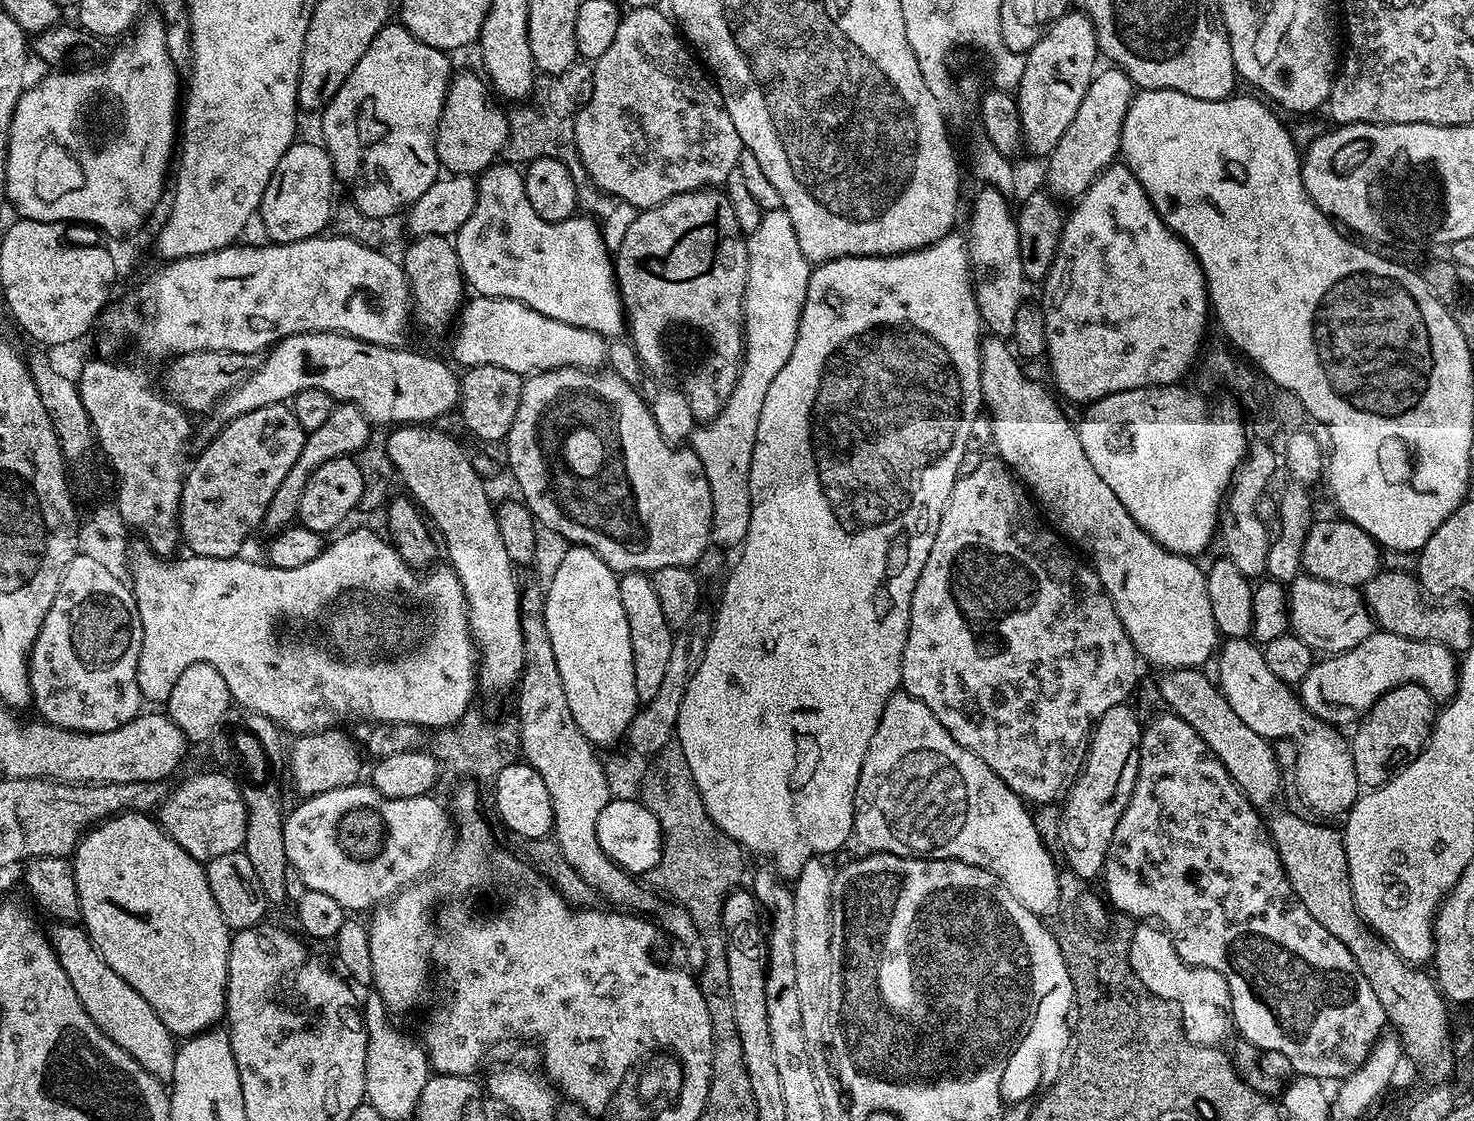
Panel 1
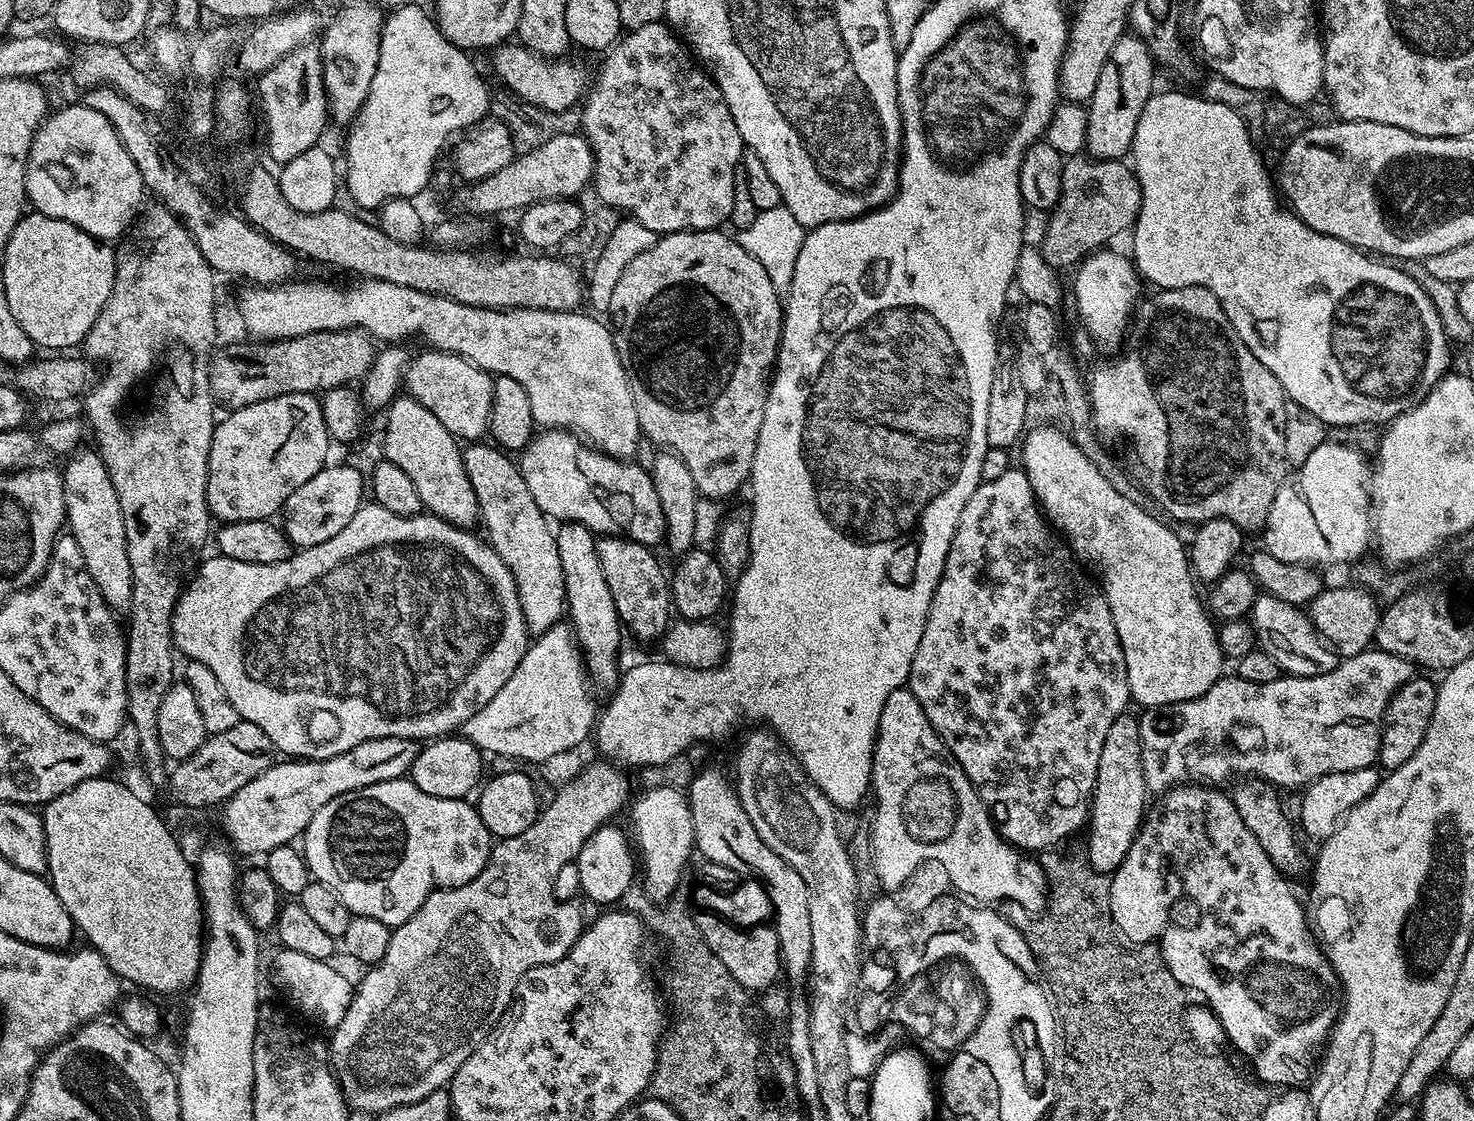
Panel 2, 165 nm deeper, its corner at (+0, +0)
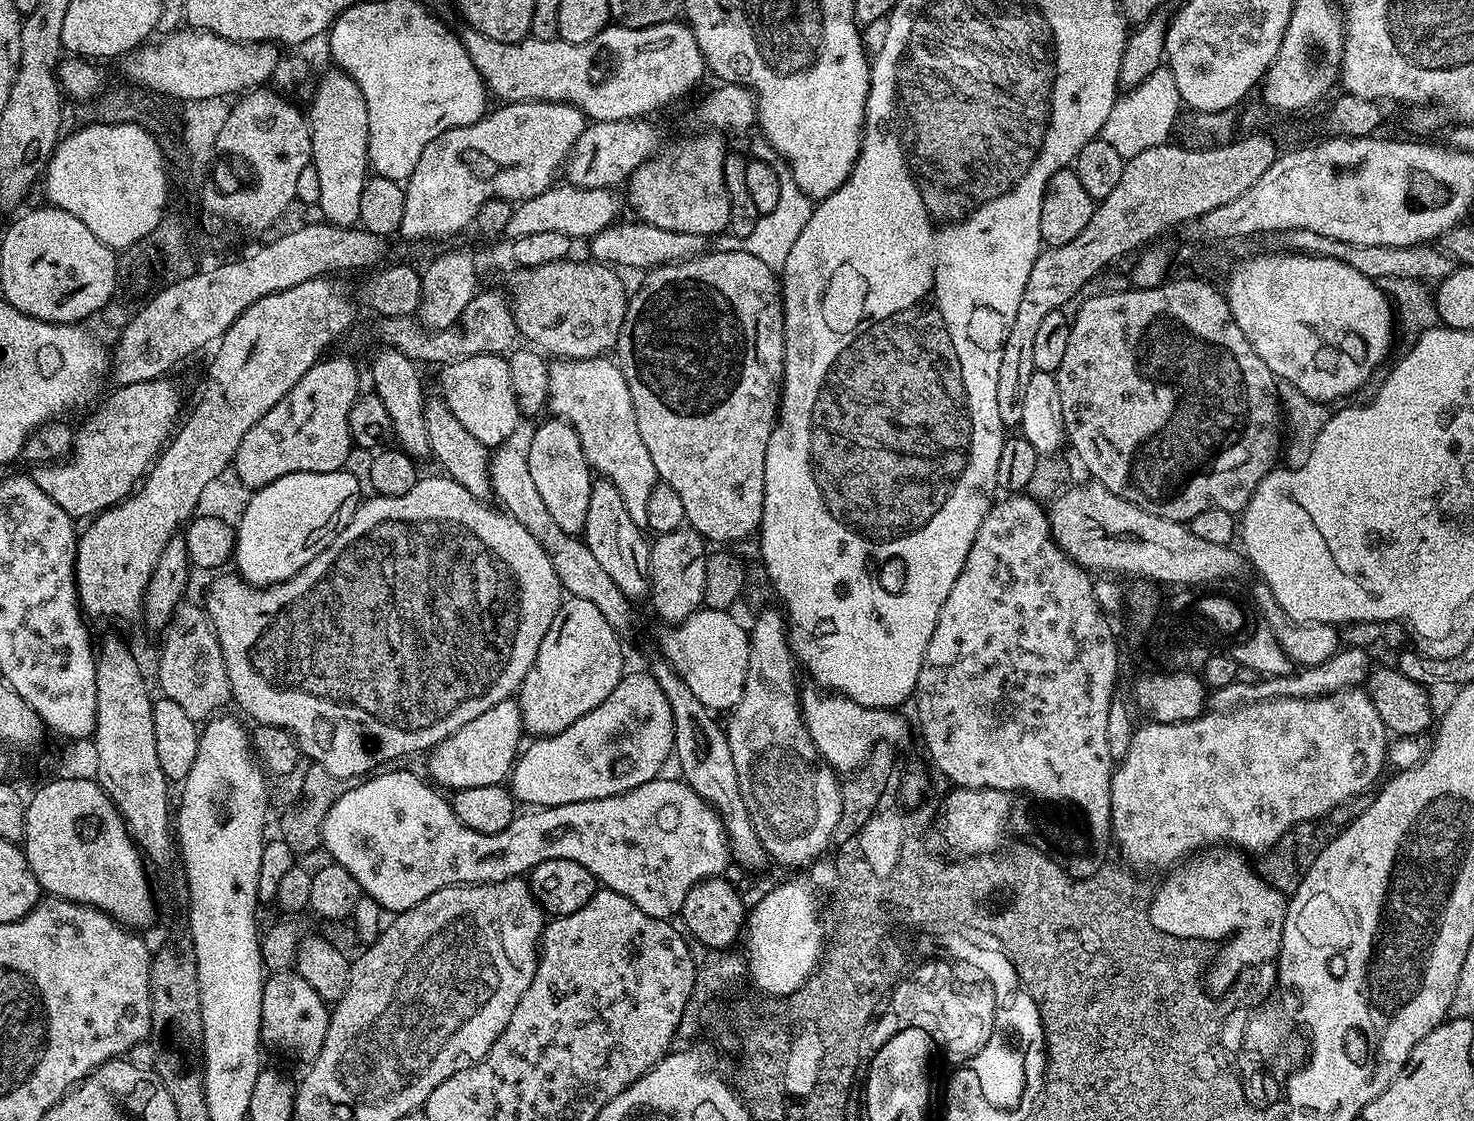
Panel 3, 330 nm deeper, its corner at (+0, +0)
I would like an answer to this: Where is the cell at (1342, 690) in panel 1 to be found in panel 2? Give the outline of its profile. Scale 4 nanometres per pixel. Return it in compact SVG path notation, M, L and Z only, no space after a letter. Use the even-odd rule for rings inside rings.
M1365 650L1343 657L1334 672L1317 676L1281 674L1274 682L1259 684L1246 682L1235 674L1228 675L1198 698L1167 704L1165 708L1145 708L1139 713L1142 770L1149 793L1163 794L1178 784L1220 786L1231 776L1255 778L1280 790L1300 790L1323 775L1371 769L1380 755L1384 705L1405 682L1413 679L1414 665L1389 652Z

